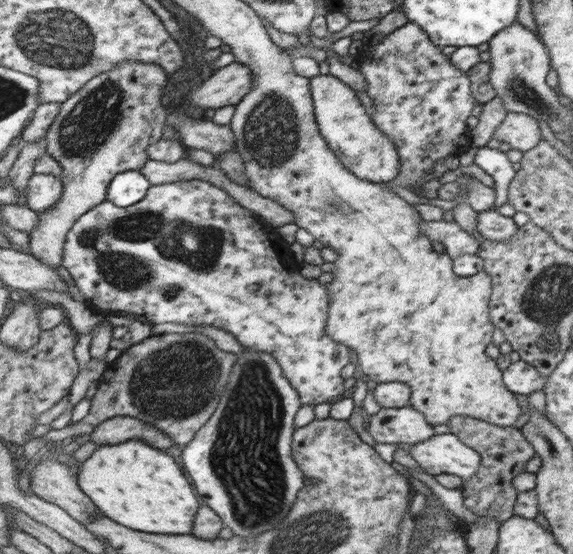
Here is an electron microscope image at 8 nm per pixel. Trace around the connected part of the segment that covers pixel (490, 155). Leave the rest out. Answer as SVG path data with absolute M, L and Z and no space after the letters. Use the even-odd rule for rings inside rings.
M480 146L475 153L473 164L480 167L488 176L492 177L494 189L494 204L490 210L496 210L506 201L507 186L513 176L514 170L504 153L498 149Z

